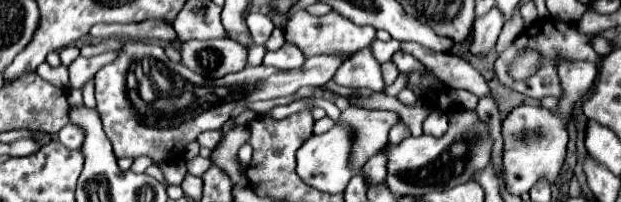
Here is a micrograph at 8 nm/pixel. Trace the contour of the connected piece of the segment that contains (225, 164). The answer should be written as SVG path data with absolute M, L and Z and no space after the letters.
M235 126L211 154L211 162L219 166L231 178L233 184L245 180L245 172L239 170L235 158L237 158L237 150L247 140L249 140L249 126Z

